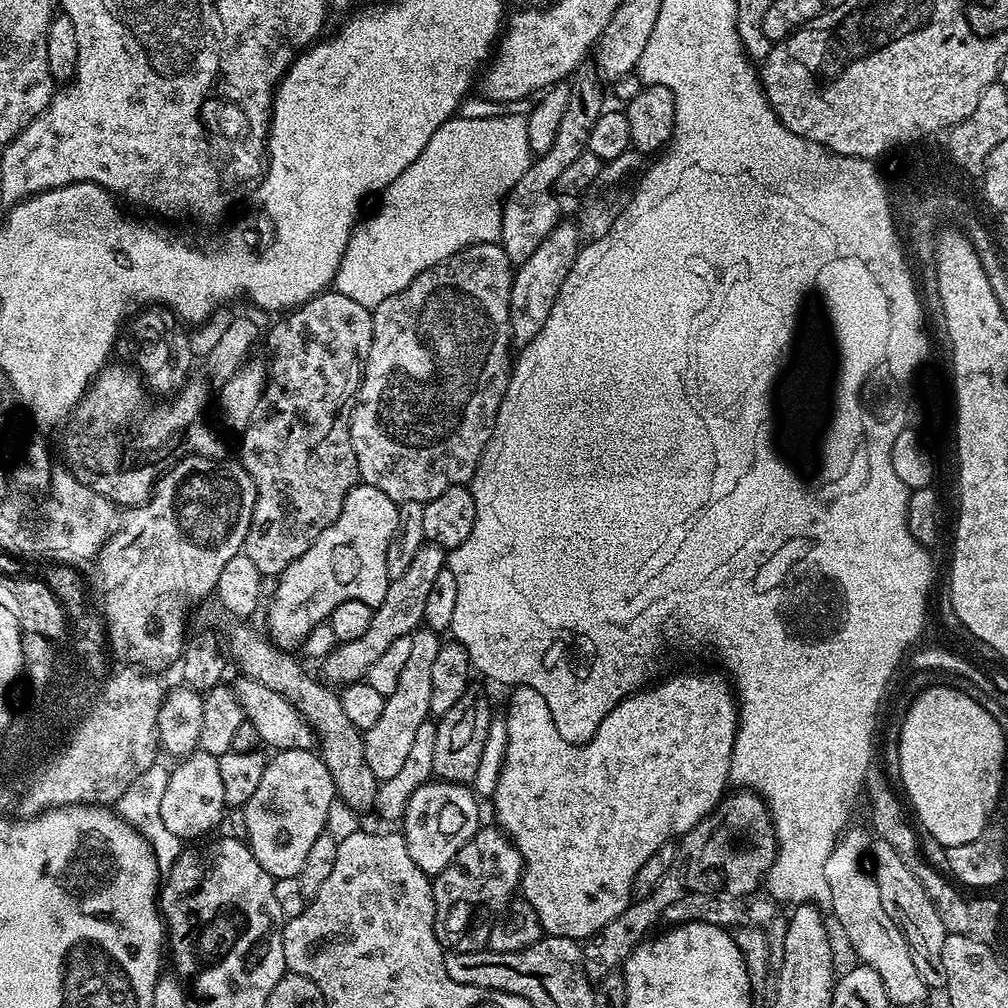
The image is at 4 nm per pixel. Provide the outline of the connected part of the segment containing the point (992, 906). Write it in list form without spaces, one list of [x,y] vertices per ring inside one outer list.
[[[876,770],[869,771],[866,777],[866,792],[867,788],[868,804],[872,807],[871,831],[875,833],[879,839],[890,842],[890,846],[894,846],[898,858],[902,858],[902,862],[906,862],[906,866],[910,866],[914,878],[918,878],[918,882],[922,882],[926,894],[934,902],[934,906],[942,918],[945,933],[953,932],[954,934],[962,934],[966,938],[992,942],[992,939],[996,936],[996,931],[1000,928],[999,902],[996,900],[971,900],[970,897],[963,896],[963,894],[968,894],[961,891],[955,883],[949,882],[947,879],[944,881],[943,878],[924,861],[924,856],[920,853],[919,846],[916,845],[917,829],[915,827],[912,829],[911,826],[908,825],[908,820],[904,817],[905,805],[903,803],[900,805],[899,802],[896,801],[896,796],[892,793],[892,788],[888,785],[886,777],[879,776]]]

